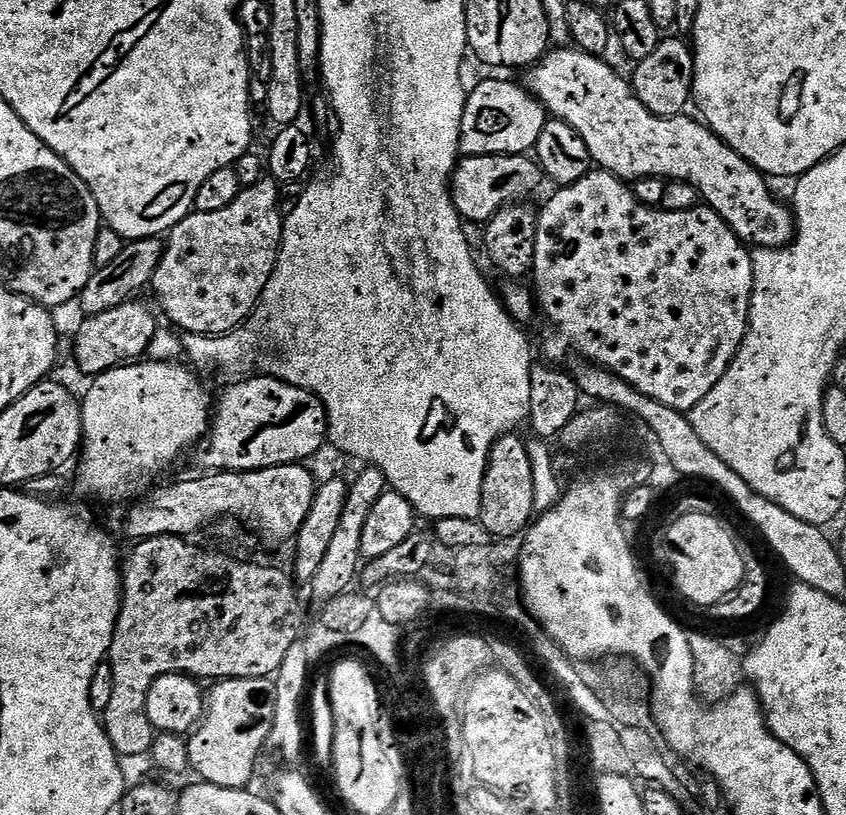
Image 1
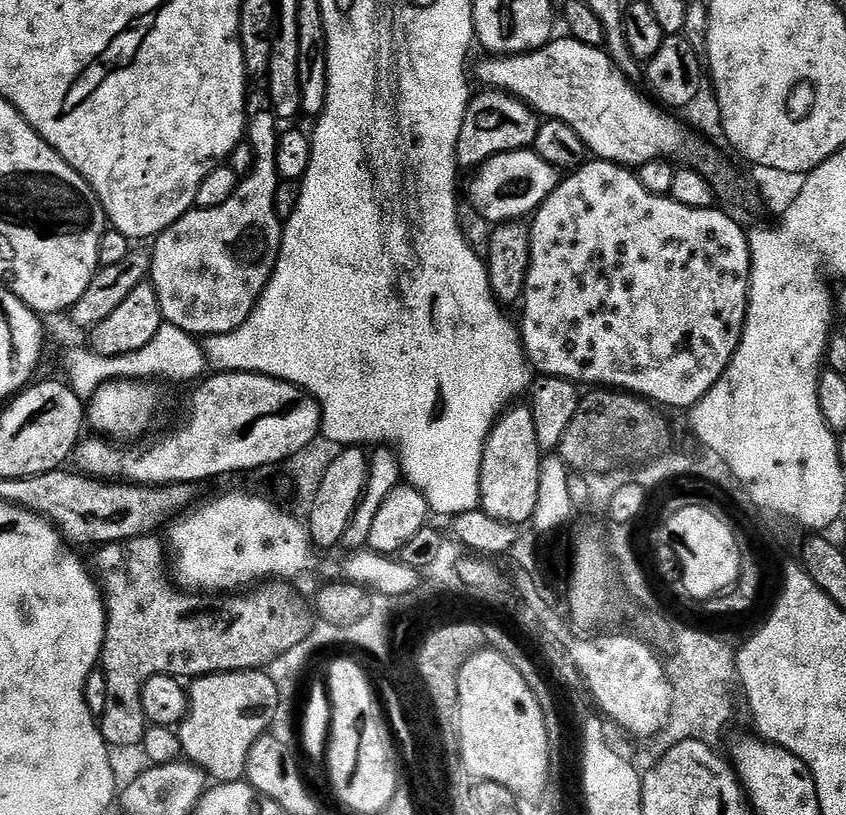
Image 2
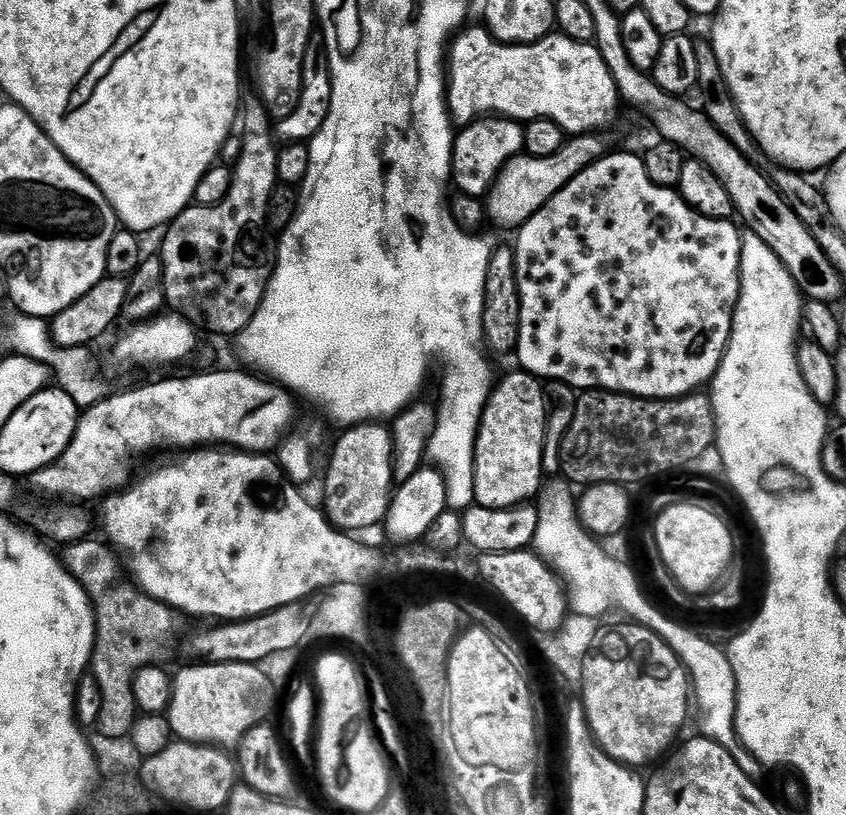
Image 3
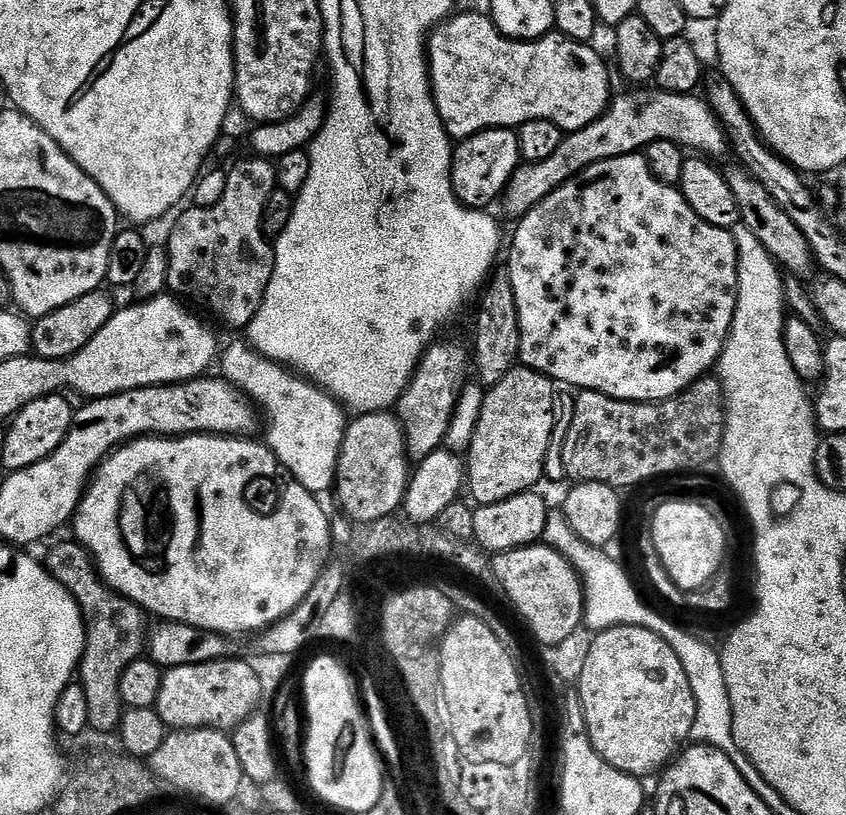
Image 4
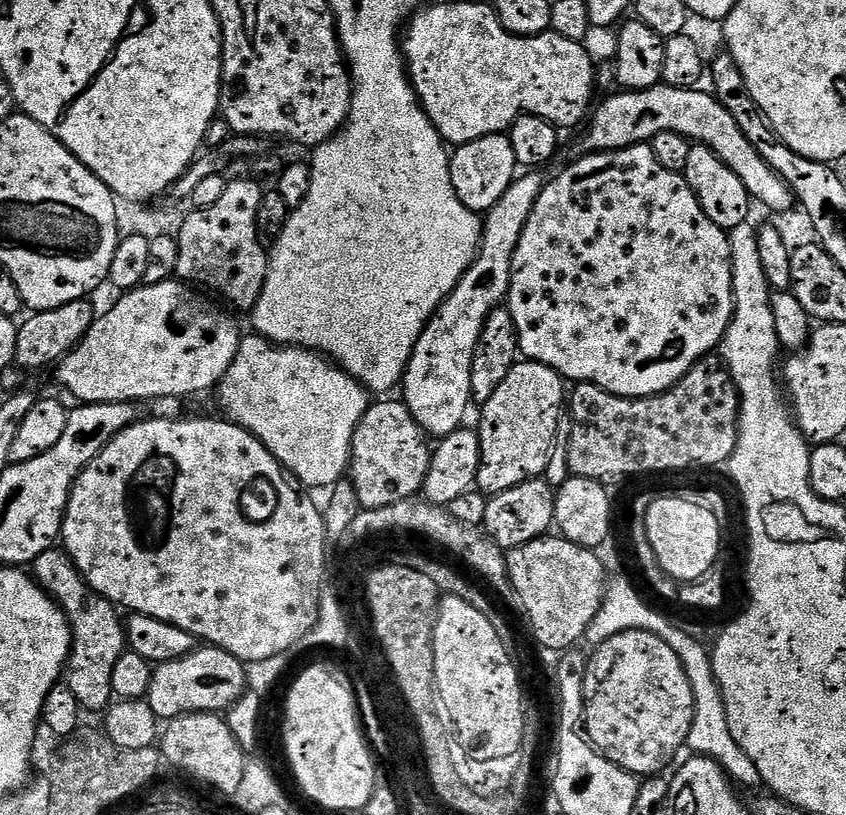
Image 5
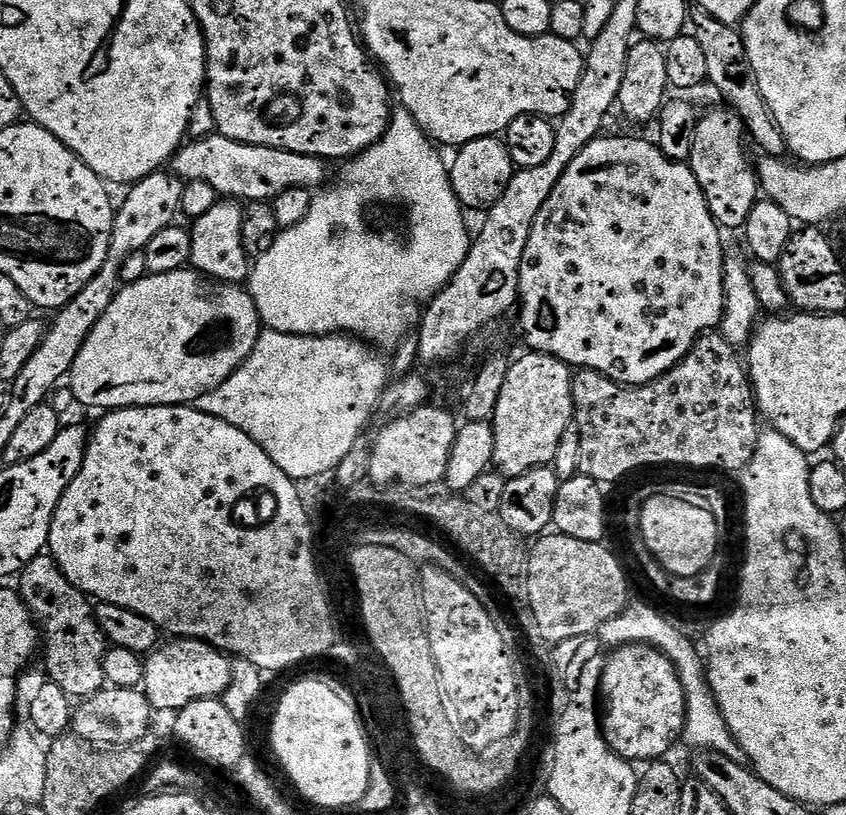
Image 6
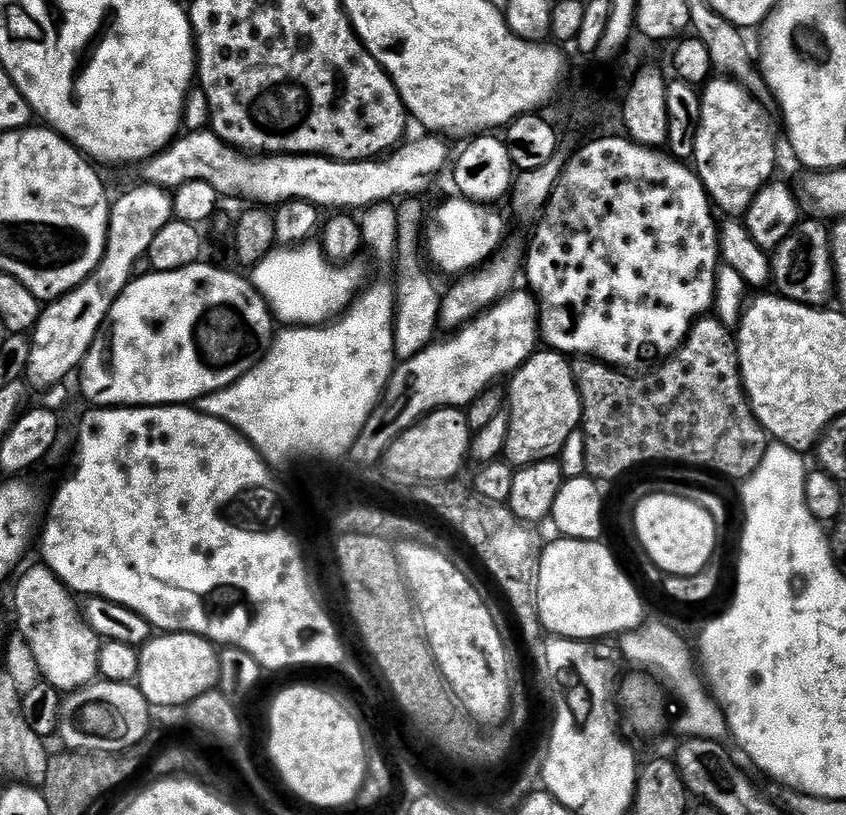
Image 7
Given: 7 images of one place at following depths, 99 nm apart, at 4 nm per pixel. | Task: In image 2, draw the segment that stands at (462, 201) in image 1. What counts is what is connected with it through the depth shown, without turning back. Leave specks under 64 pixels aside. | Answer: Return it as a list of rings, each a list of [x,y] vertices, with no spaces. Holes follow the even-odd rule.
[[[521,150],[519,152],[503,152],[475,169],[472,180],[472,204],[476,212],[484,220],[489,220],[489,225],[520,222],[531,217],[536,209],[553,190],[559,186],[562,176],[558,169],[548,161],[544,161],[535,150]]]

